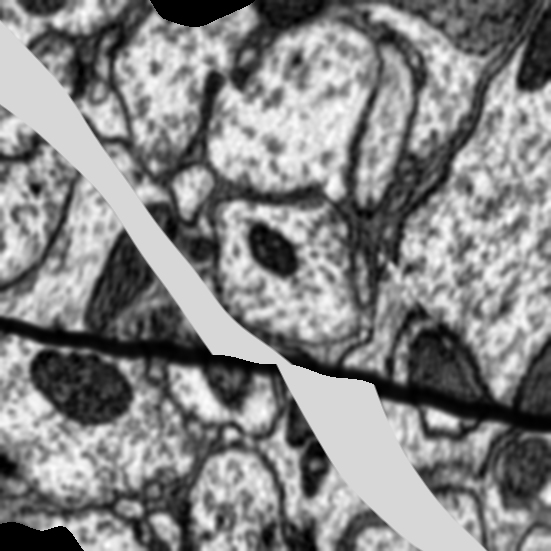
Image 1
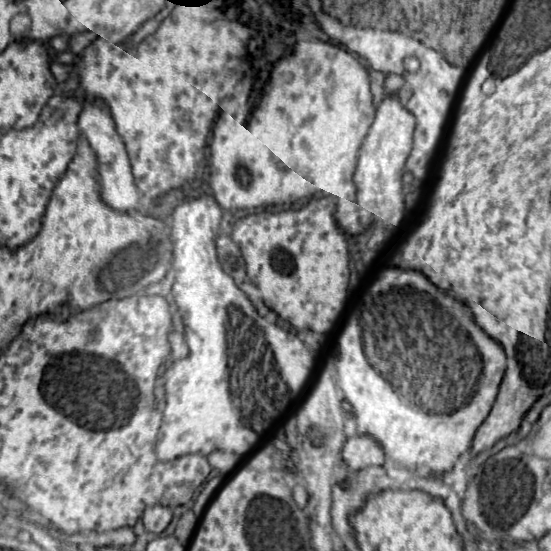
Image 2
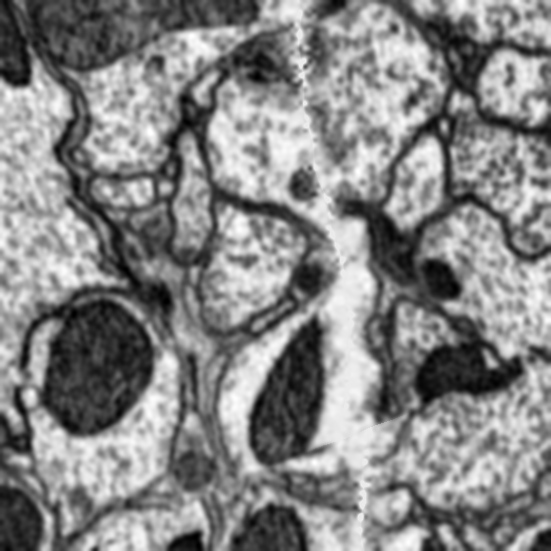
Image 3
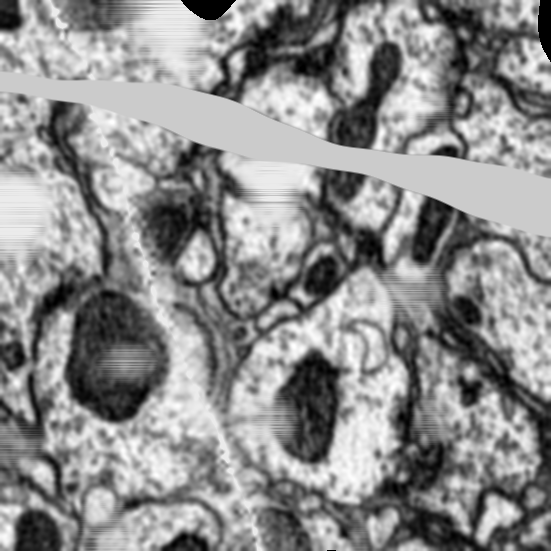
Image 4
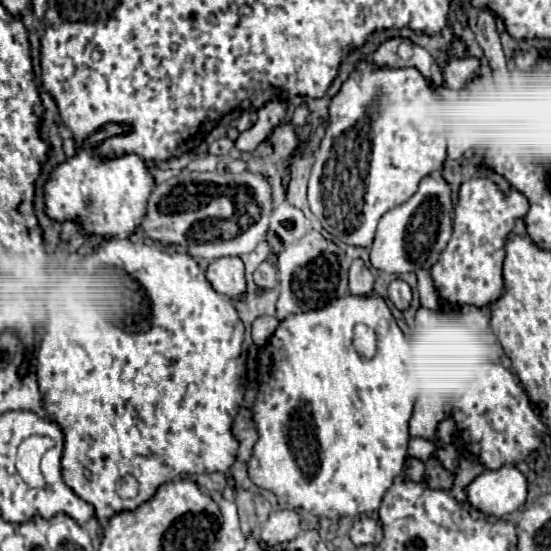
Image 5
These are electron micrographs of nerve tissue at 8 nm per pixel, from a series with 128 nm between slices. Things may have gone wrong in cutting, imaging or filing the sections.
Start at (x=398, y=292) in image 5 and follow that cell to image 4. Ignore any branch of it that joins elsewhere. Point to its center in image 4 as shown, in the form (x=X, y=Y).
(x=402, y=338)

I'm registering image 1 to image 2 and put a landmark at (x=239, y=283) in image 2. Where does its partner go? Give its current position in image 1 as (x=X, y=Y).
(x=218, y=280)

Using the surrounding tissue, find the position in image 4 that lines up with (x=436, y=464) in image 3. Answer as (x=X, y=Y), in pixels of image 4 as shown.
(x=422, y=487)

